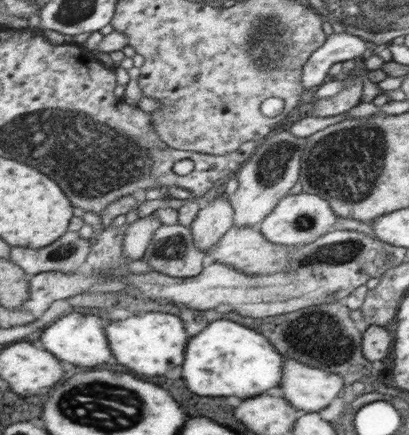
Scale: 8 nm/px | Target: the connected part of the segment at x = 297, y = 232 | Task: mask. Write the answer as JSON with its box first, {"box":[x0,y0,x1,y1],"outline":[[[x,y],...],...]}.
{"box":[257,192,336,247],"outline":[[[300,192],[298,195],[286,194],[286,197],[282,197],[273,211],[257,227],[266,241],[297,247],[313,242],[322,233],[328,233],[328,229],[334,225],[334,219],[336,219],[336,215],[328,202],[321,197]]]}

